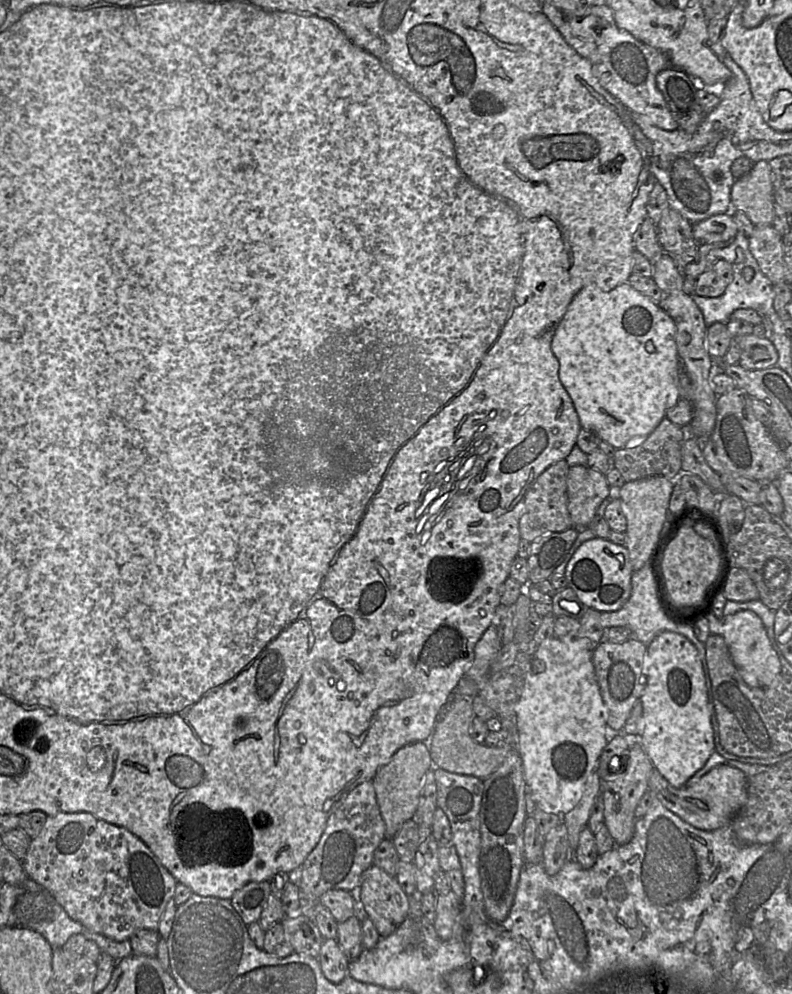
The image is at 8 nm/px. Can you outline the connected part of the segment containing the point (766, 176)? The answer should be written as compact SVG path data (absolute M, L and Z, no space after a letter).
M768 161L754 163L750 172L735 180L730 195L732 208L742 211L753 225L772 225L775 201Z

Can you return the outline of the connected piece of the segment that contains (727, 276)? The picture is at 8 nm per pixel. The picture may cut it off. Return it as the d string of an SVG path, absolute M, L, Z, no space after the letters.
M718 259L708 270L696 278L695 294L702 297L719 297L733 280L731 264Z

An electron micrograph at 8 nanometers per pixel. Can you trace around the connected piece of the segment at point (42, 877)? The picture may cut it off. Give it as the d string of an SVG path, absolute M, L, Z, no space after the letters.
M88 812L47 816L22 864L27 876L47 890L70 918L117 942L129 940L141 929L158 930L178 883L138 836Z

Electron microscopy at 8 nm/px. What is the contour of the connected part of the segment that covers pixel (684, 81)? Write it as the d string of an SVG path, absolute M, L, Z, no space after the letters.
M667 68L656 75L656 86L677 121L678 130L695 132L705 117L697 97L697 80L683 70Z

